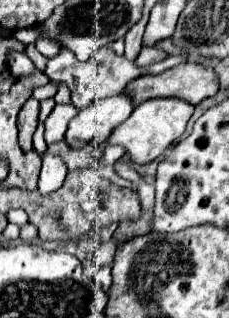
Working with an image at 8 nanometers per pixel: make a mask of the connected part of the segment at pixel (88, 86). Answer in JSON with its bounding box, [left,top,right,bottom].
[46,46,187,110]

